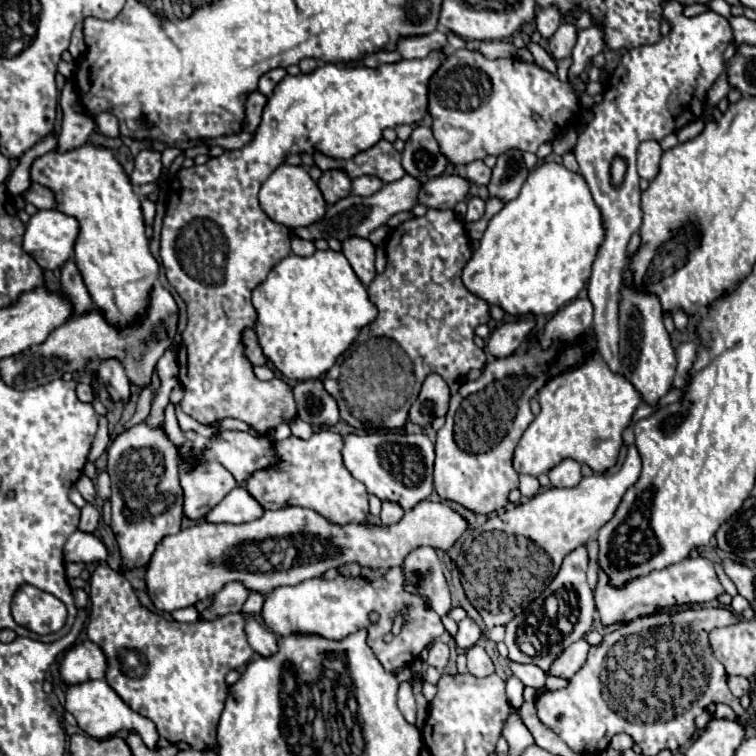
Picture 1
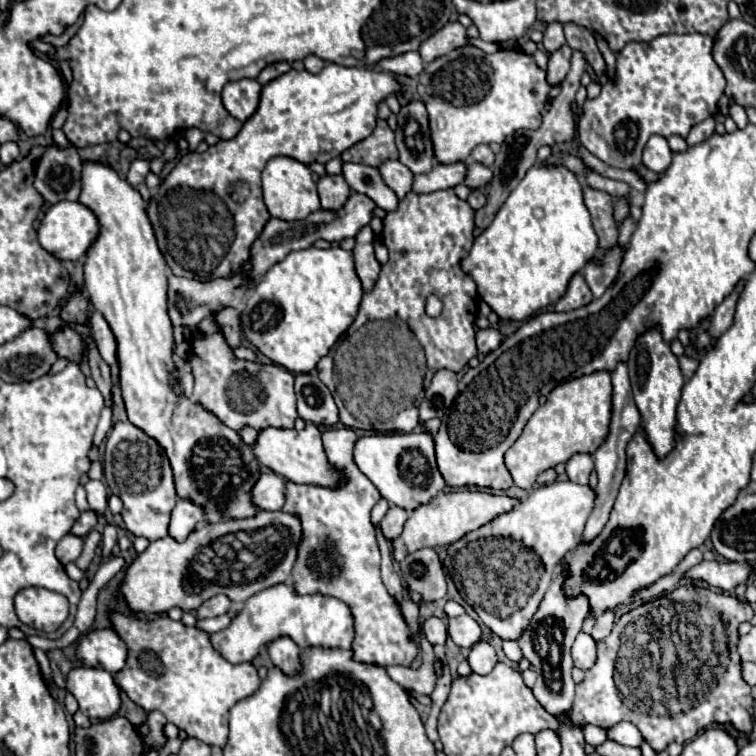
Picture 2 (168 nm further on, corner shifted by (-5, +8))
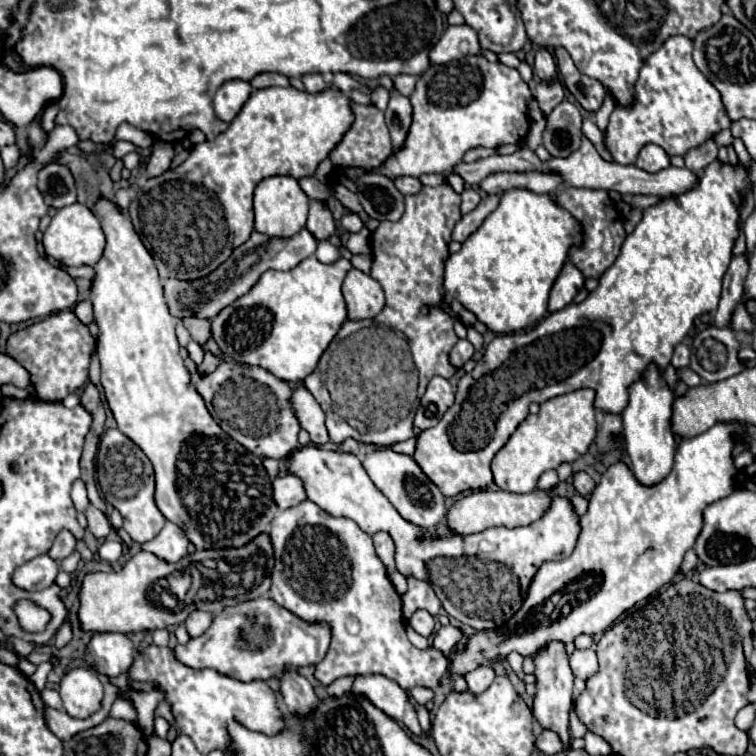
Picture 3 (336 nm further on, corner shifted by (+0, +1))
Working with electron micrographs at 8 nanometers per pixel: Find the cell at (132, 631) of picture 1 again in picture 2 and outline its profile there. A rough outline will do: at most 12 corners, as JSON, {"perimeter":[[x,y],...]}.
{"perimeter":[[111,611],[117,685],[223,747],[229,709],[261,679],[209,633]]}

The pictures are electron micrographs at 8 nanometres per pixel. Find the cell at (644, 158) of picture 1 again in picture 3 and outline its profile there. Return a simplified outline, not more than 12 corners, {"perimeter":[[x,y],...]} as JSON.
{"perimeter":[[646,144],[636,166],[660,172],[670,166],[670,156],[660,146]]}

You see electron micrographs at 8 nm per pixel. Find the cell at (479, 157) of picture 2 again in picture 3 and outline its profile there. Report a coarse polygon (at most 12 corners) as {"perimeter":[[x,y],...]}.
{"perimeter":[[472,148],[464,154],[464,162],[476,162],[492,156],[494,148]]}

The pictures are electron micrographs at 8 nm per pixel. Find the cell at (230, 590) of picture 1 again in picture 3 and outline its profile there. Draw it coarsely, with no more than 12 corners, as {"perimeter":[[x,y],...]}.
{"perimeter":[[194,610],[186,618],[190,638],[204,634],[212,624],[210,612]]}

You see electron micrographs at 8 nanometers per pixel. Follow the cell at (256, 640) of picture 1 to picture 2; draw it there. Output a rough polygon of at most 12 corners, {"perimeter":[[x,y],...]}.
{"perimeter":[[289,637],[267,645],[275,667],[285,675],[301,669],[299,647]]}

